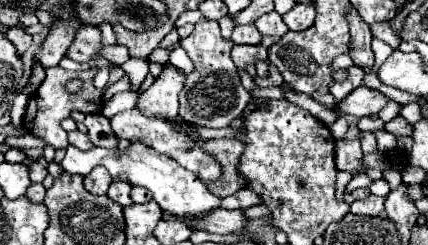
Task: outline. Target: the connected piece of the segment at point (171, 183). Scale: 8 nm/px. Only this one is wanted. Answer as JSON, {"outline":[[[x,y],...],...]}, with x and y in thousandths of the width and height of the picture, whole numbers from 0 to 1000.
{"outline":[[[306,588],[297,612],[250,612],[250,604],[213,604],[203,620],[157,596],[152,645],[143,661],[147,694],[161,710],[189,710],[203,718],[222,678],[245,678],[264,727],[297,718],[297,735],[311,759],[334,759],[357,792],[357,816],[409,890],[428,898],[456,898],[465,882],[479,882],[507,849],[516,849],[516,808],[493,792],[488,767],[451,718],[442,694],[423,686],[409,653],[371,629],[362,604],[348,604],[339,588]]]}

